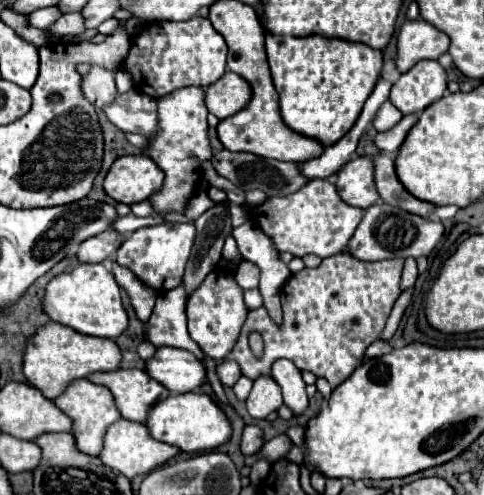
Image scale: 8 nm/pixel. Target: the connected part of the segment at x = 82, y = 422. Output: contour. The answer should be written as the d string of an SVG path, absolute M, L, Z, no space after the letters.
M77 379L73 381L67 391L55 399L55 405L63 409L73 419L73 435L77 439L79 451L87 455L99 455L99 449L103 449L103 433L107 431L107 425L113 425L113 421L121 419L121 413L115 405L115 399L111 397L111 391L103 385L95 385L89 379Z

